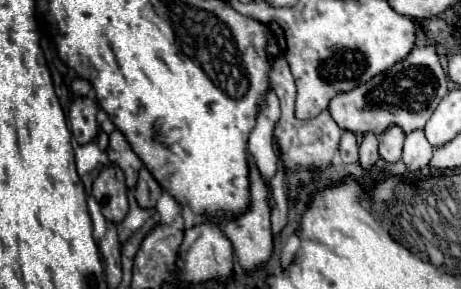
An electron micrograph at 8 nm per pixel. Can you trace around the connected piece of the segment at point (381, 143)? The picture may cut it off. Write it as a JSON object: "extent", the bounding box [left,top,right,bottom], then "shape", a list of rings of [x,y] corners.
{"extent":[378,126,406,164],"shape":[[[394,126],[392,130],[378,136],[378,154],[386,164],[394,164],[400,160],[404,138],[406,138],[406,134],[398,126]]]}

